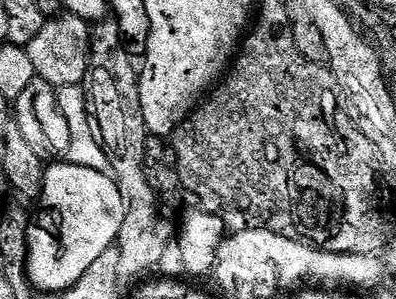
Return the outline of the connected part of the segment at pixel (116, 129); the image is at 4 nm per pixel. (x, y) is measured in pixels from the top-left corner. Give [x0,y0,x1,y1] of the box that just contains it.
[85,20,177,283]

